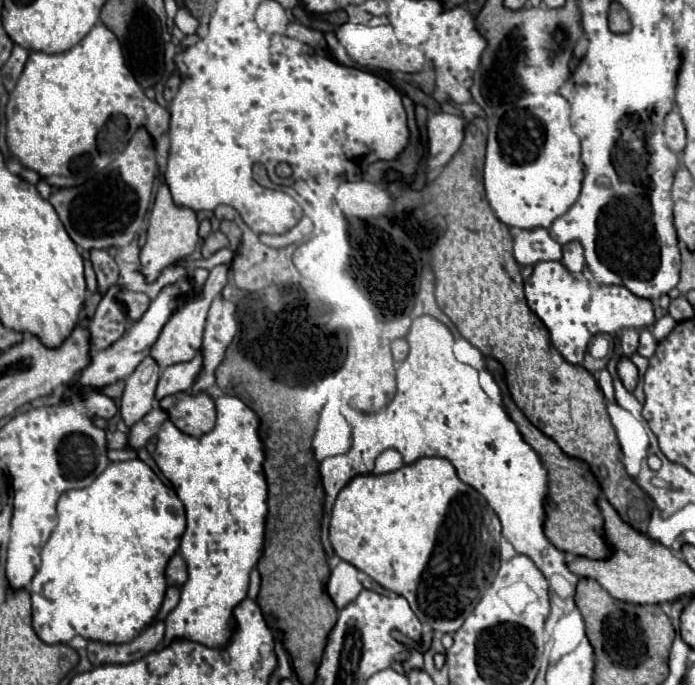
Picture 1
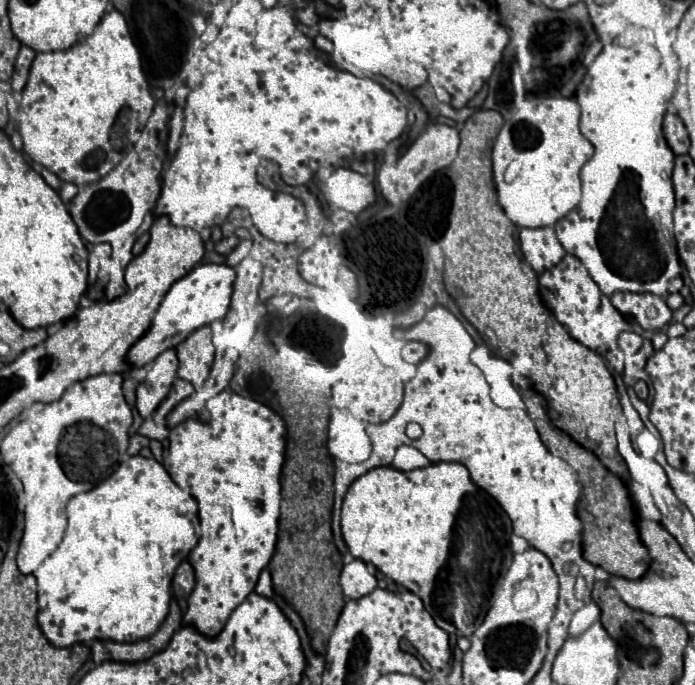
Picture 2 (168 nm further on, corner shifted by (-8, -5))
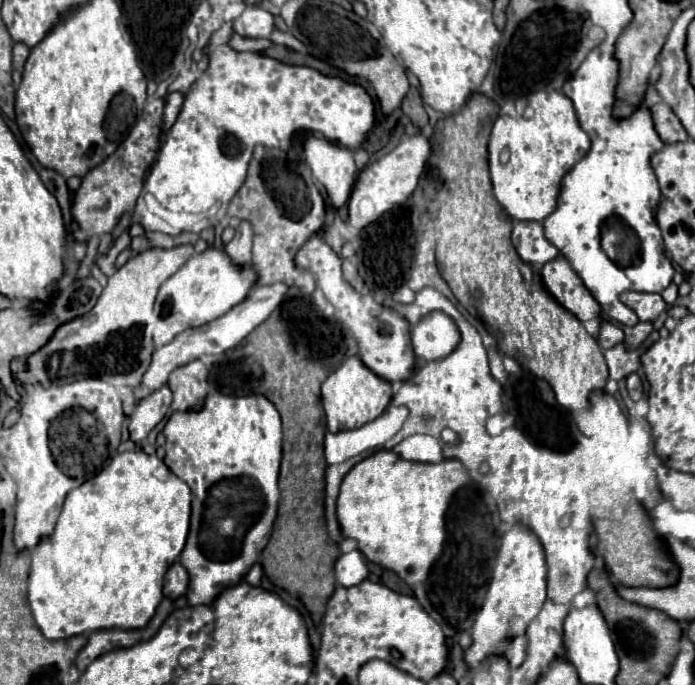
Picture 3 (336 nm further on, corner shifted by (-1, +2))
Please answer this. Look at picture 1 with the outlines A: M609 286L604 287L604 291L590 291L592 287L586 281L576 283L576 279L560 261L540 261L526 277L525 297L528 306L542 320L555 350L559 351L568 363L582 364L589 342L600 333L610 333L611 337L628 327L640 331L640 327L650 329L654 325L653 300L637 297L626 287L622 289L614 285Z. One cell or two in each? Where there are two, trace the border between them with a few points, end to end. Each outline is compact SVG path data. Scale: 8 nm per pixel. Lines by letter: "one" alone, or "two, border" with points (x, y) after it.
A: one

